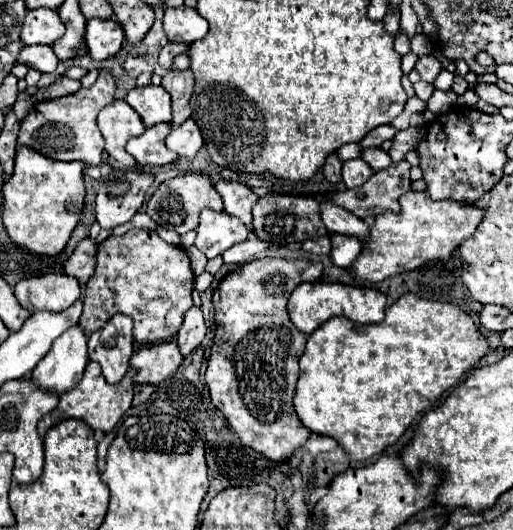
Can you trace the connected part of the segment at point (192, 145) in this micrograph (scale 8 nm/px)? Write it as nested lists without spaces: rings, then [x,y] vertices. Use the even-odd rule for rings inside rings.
[[[187,118],[183,124],[171,126],[171,132],[165,138],[165,144],[179,156],[193,158],[197,154],[197,150],[203,146],[203,136],[201,136],[195,120]]]

